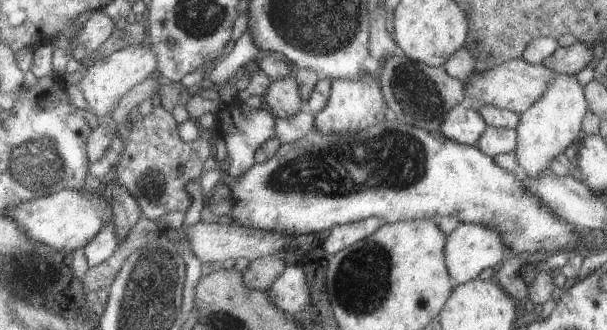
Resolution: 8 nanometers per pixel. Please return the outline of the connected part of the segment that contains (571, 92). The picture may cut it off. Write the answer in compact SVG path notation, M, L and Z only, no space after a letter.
M555 74L547 86L545 94L533 106L529 106L521 116L517 124L517 144L515 144L515 158L517 158L517 168L515 176L517 180L523 178L533 178L549 168L553 158L563 154L563 150L571 144L577 142L581 136L581 120L587 114L587 100L585 100L585 88L579 86L577 74L565 76L565 74Z

